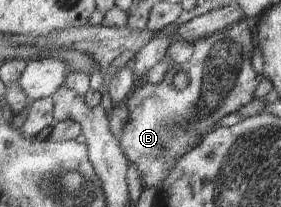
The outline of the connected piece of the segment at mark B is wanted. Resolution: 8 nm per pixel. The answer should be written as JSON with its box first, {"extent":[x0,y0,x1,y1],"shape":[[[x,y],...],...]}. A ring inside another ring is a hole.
{"extent":[119,18,261,190],"shape":[[[243,18],[234,23],[231,27],[213,32],[209,36],[199,38],[193,44],[193,54],[187,63],[175,64],[172,70],[167,72],[165,80],[161,84],[140,84],[135,87],[135,92],[129,94],[125,105],[131,112],[131,120],[125,124],[125,130],[119,139],[121,148],[129,163],[137,166],[141,173],[141,183],[146,187],[154,187],[161,190],[163,182],[167,180],[169,172],[177,166],[181,156],[194,148],[199,142],[199,138],[211,131],[211,128],[224,116],[237,112],[242,106],[248,104],[254,98],[254,91],[261,79],[251,68],[251,56],[253,44],[251,44],[251,33],[247,27],[247,22]],[[181,72],[183,75],[183,87],[181,90],[173,88],[173,78],[175,73]]]}

